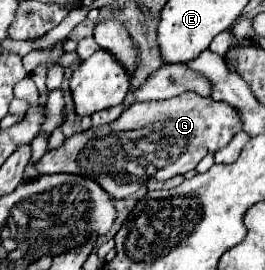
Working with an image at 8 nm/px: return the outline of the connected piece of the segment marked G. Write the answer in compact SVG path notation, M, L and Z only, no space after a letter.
M185 92L171 100L127 106L115 122L99 128L89 128L87 132L67 138L61 148L47 150L47 154L37 162L37 170L41 174L67 172L93 178L113 200L119 200L135 194L149 180L169 180L177 174L195 170L195 166L205 154L217 152L221 146L227 146L229 140L239 130L241 130L241 118L233 106L227 106L225 102L215 102L213 98L203 98L195 92Z

